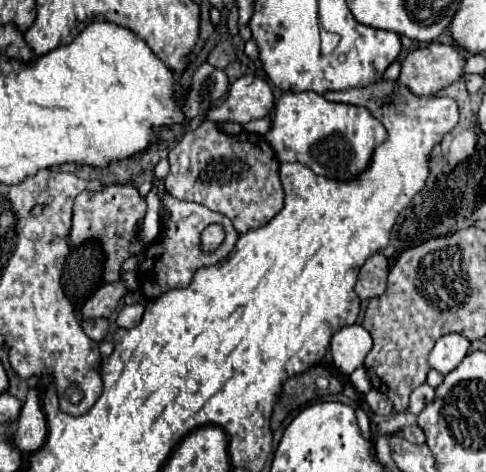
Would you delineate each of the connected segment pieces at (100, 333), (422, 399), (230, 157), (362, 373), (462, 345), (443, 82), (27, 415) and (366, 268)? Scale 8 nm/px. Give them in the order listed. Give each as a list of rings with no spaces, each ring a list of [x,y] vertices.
[[[98,318],[98,320],[84,320],[82,322],[84,332],[94,340],[100,342],[106,334],[108,334],[108,320],[106,318]]]
[[[420,384],[412,392],[412,396],[410,396],[410,408],[408,408],[408,412],[412,412],[414,416],[418,416],[432,398],[434,398],[434,388],[428,386],[428,384]]]
[[[202,122],[196,130],[186,130],[168,152],[170,174],[164,178],[166,192],[180,200],[204,204],[226,214],[240,234],[270,222],[284,206],[280,184],[280,162],[264,136],[240,132],[220,132],[214,122]]]
[[[356,368],[350,376],[348,376],[348,380],[350,380],[350,384],[360,392],[360,394],[366,394],[366,392],[370,392],[370,378],[368,378],[368,374],[366,374],[366,370],[364,368]]]
[[[446,334],[432,348],[428,364],[430,364],[430,368],[438,370],[440,374],[448,374],[464,360],[464,356],[468,354],[468,348],[470,348],[470,342],[464,336]]]
[[[430,42],[424,48],[416,48],[408,52],[408,56],[402,60],[402,70],[398,76],[398,84],[406,86],[416,96],[432,96],[438,90],[446,88],[448,84],[456,82],[464,72],[464,56],[456,46]]]
[[[30,390],[20,412],[14,444],[22,454],[30,454],[32,450],[38,450],[44,444],[44,438],[46,438],[46,420],[40,410],[40,398],[36,390]]]
[[[380,252],[372,254],[358,272],[358,280],[356,280],[356,286],[354,286],[356,294],[360,298],[376,298],[376,296],[384,294],[386,276],[388,276],[386,258]]]

